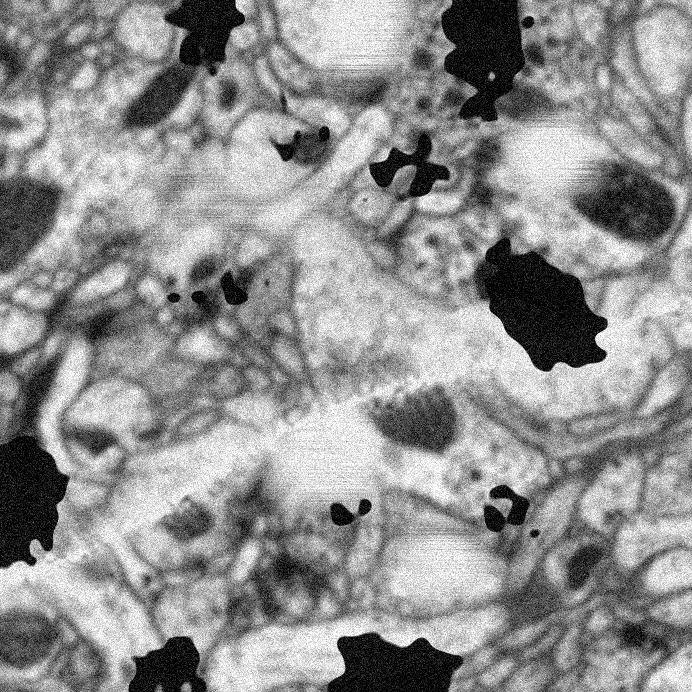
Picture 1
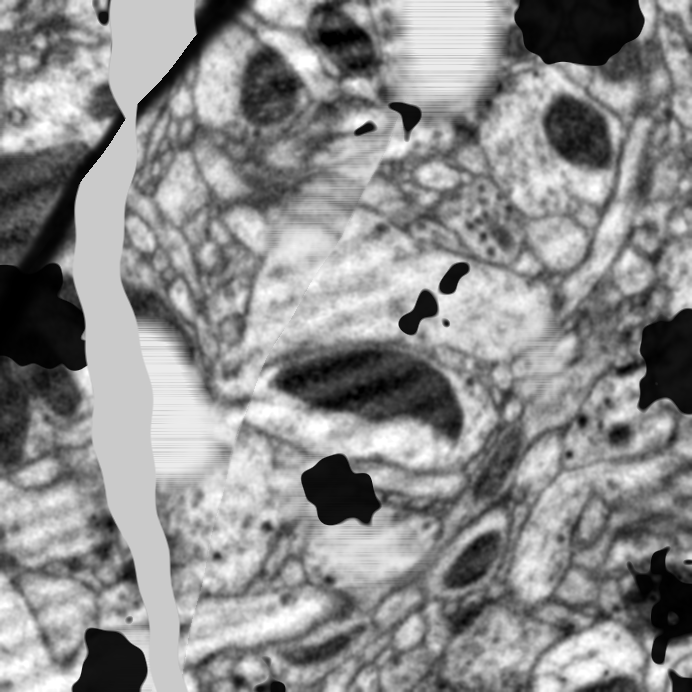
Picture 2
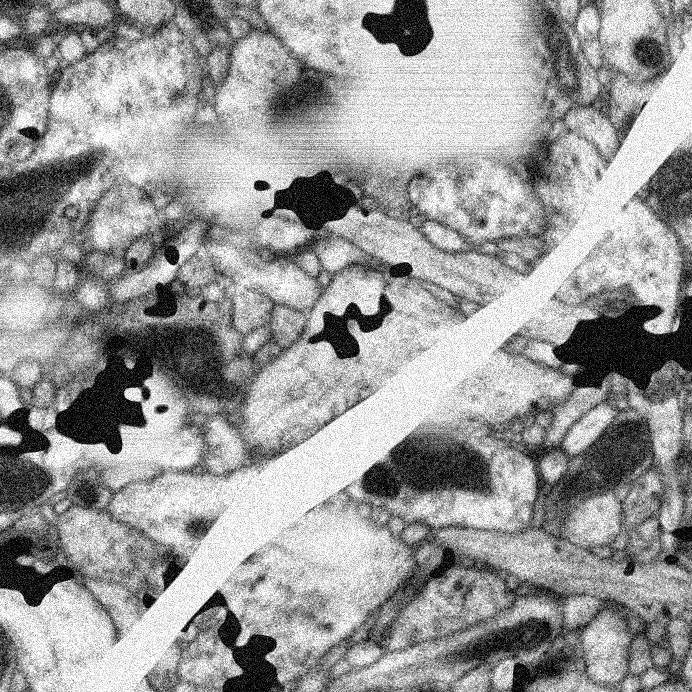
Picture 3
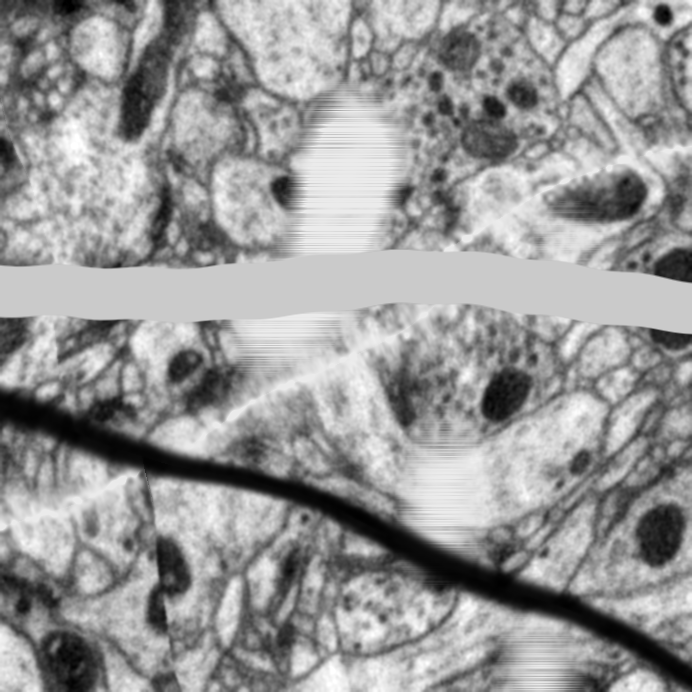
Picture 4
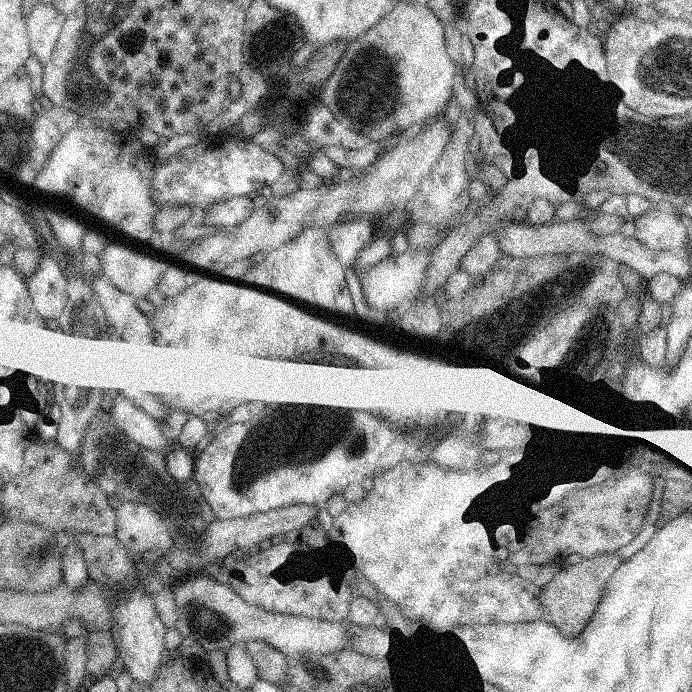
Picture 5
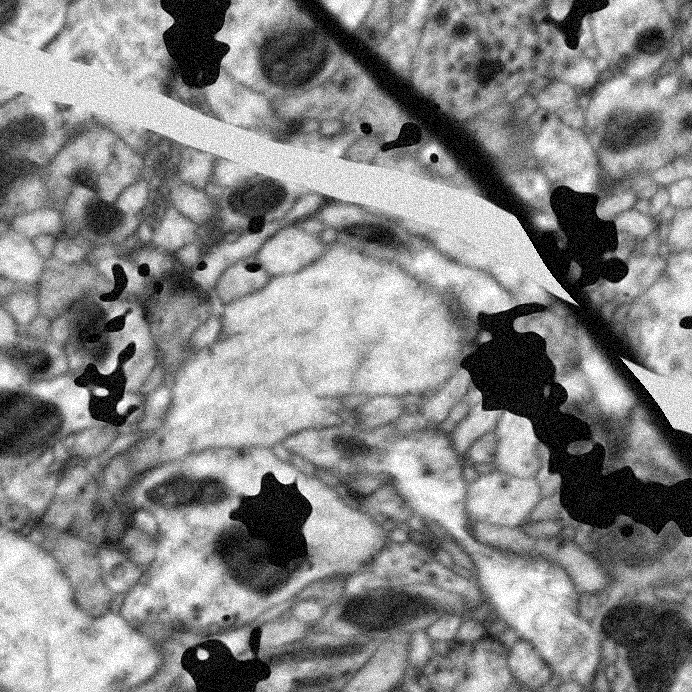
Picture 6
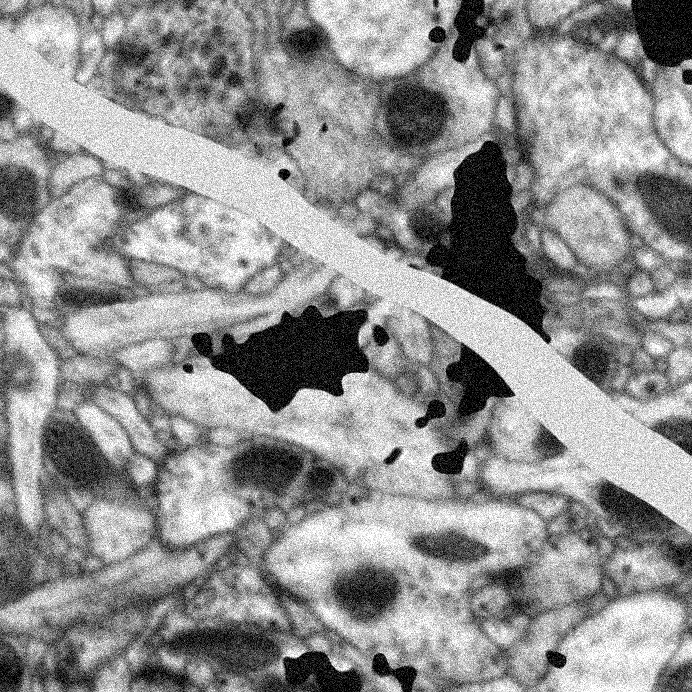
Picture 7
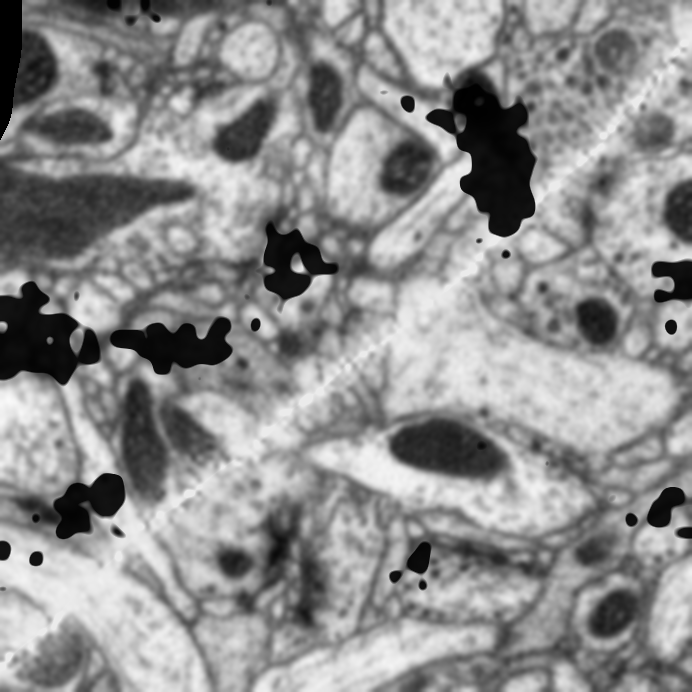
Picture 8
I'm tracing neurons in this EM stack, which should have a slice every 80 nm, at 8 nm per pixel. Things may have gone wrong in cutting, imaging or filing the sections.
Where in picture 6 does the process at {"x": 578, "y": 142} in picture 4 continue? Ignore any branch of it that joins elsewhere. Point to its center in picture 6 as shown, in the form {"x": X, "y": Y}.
{"x": 562, "y": 100}

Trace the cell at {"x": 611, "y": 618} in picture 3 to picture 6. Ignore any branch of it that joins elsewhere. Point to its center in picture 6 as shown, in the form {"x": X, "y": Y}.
{"x": 529, "y": 670}

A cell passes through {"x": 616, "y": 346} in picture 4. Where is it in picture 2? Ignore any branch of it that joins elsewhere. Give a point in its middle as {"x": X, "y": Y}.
{"x": 558, "y": 245}

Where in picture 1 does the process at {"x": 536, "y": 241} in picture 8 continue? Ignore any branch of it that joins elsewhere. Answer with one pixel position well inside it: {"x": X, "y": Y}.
{"x": 436, "y": 202}

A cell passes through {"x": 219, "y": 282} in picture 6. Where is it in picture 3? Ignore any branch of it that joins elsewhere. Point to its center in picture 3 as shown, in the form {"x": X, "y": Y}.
{"x": 286, "y": 325}

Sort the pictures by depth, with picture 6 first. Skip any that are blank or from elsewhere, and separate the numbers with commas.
6, 7, 3, 5, 2, 8, 1, 4

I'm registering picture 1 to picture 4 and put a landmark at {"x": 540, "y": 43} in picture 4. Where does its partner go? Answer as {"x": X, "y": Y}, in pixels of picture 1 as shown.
{"x": 579, "y": 11}

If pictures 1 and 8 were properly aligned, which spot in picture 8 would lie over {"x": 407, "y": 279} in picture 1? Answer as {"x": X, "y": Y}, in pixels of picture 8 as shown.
{"x": 514, "y": 325}

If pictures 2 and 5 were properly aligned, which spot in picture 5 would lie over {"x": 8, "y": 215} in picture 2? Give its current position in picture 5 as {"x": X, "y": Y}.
{"x": 649, "y": 163}

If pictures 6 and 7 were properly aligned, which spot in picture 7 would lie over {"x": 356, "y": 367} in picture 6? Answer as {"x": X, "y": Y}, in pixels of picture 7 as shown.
{"x": 265, "y": 415}

